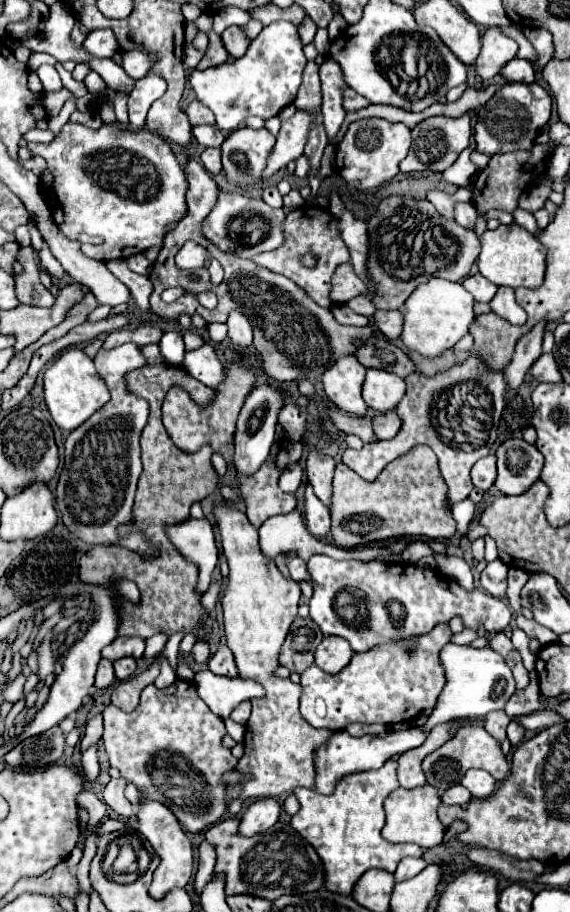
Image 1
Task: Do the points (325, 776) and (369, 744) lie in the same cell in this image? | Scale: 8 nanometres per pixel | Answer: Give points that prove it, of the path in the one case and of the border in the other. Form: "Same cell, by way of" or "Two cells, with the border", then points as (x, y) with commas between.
Same cell, by way of (348, 763)

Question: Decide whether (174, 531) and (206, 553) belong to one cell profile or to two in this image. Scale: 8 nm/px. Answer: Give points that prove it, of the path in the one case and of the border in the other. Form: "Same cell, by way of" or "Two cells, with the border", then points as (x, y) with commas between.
Same cell, by way of (204, 553)

